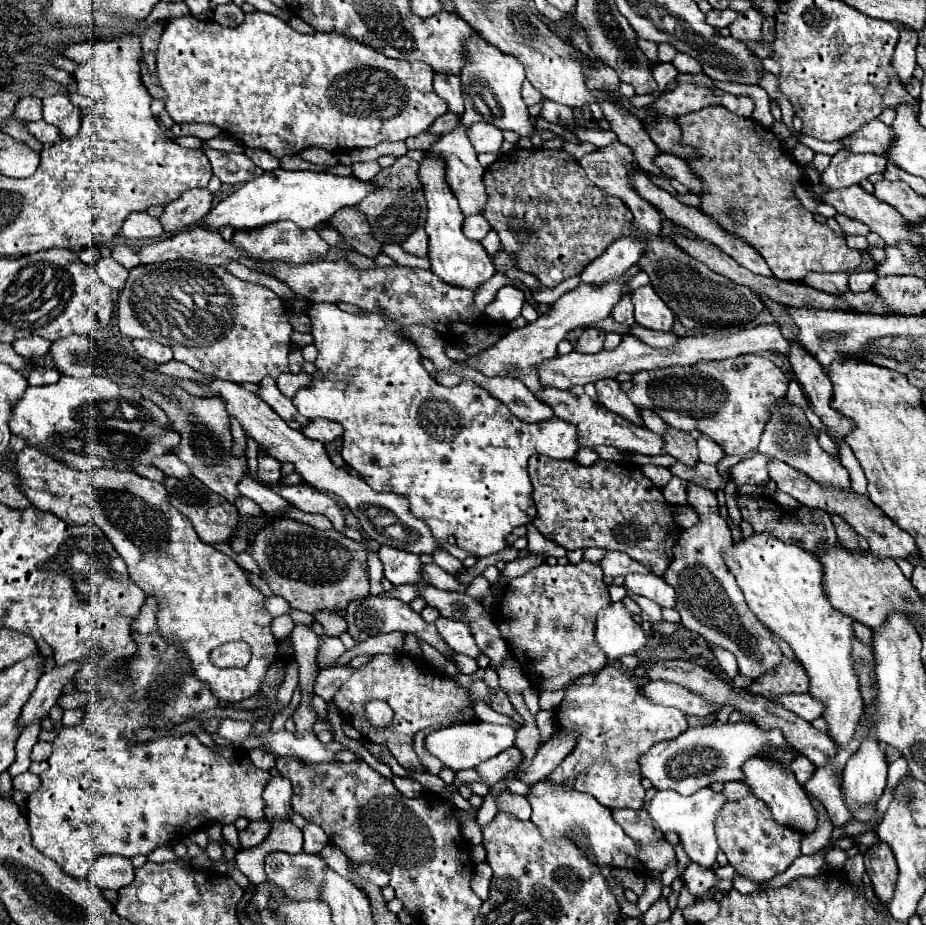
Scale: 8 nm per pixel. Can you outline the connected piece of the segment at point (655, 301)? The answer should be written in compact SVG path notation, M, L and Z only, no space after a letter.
M647 284L633 292L633 306L635 306L635 322L649 328L673 334L673 312L665 306L665 302L655 294L655 290Z

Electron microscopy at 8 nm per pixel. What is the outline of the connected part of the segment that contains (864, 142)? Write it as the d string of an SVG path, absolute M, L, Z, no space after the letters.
M877 118L861 126L857 134L843 138L845 146L851 148L851 152L871 152L877 156L885 156L893 140L895 140L895 132Z

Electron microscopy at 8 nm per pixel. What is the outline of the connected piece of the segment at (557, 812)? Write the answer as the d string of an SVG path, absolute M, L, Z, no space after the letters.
M541 780L537 784L533 784L529 788L527 800L533 808L531 820L537 824L537 828L541 830L541 834L549 840L553 838L571 838L569 830L571 828L579 828L589 842L589 852L587 856L591 858L593 864L605 864L605 866L613 866L613 868L631 868L631 870L641 870L641 866L645 870L665 870L667 864L675 858L675 850L673 846L663 840L657 846L641 846L639 842L633 842L623 830L621 826L617 826L617 822L611 816L611 810L601 806L591 794L583 794L571 788L561 788L555 782L549 780Z

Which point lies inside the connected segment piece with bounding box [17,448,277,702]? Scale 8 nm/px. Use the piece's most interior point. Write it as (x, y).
(205, 599)

